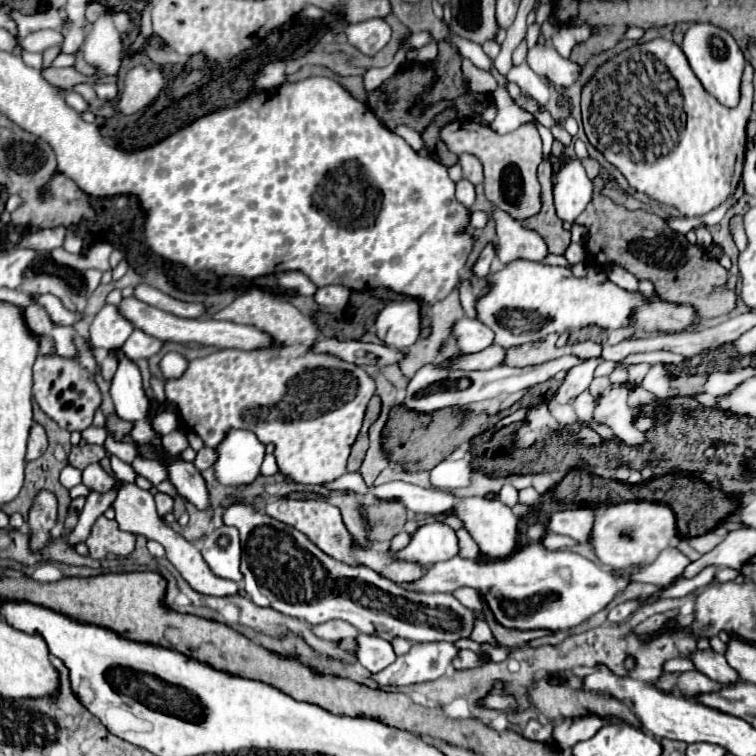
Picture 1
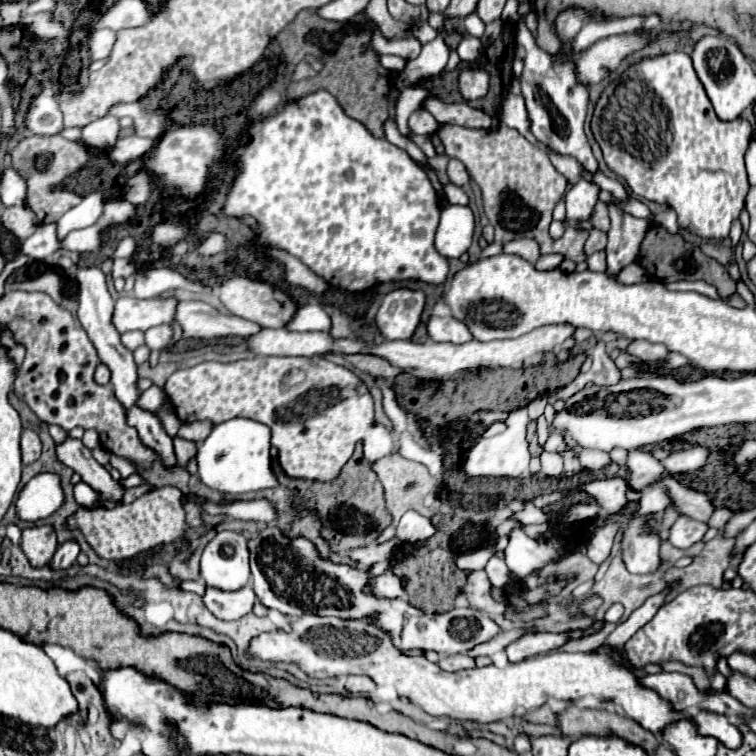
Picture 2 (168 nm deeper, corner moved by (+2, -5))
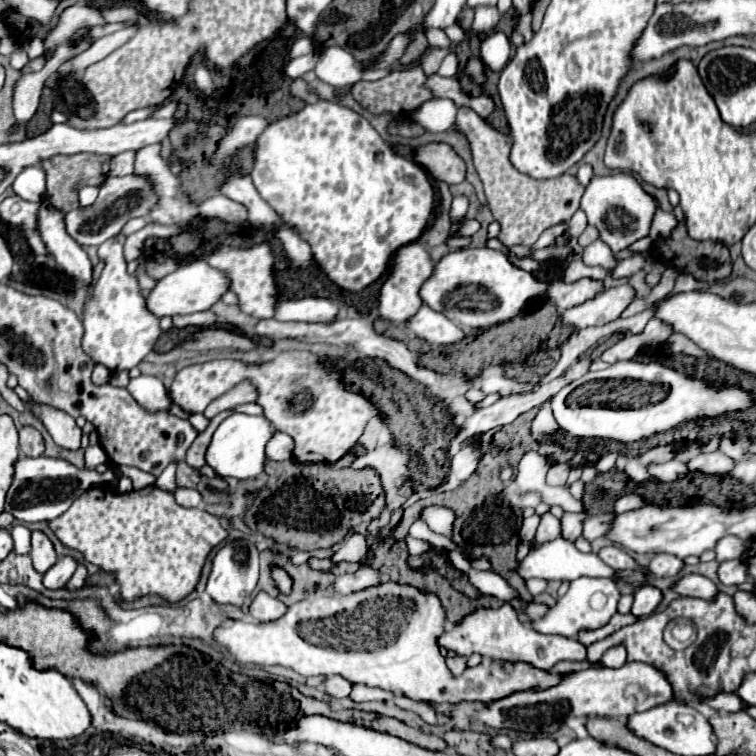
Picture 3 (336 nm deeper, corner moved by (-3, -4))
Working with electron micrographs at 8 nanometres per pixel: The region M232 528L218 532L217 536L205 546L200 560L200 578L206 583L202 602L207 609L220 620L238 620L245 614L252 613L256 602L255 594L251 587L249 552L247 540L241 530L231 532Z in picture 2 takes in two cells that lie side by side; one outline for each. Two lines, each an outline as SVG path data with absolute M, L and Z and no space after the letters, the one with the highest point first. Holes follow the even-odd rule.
M241 530L218 532L205 546L200 560L200 578L206 586L221 591L237 591L251 584L247 540Z
M251 584L237 591L221 591L219 588L207 586L202 602L218 619L233 621L252 613L256 597Z

